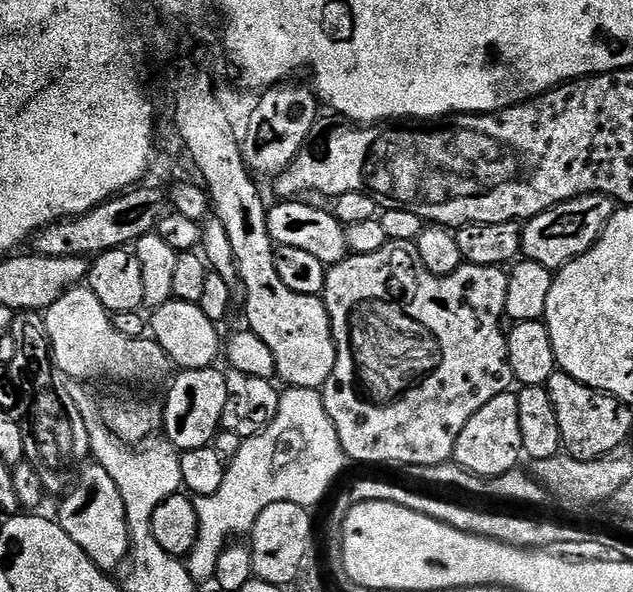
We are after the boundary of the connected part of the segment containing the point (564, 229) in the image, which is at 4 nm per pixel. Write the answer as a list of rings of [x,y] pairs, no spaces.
[[[600,193],[581,195],[566,203],[558,203],[534,219],[525,220],[522,229],[521,254],[525,258],[544,265],[552,273],[568,265],[576,257],[588,251],[614,216],[616,204],[613,199]]]

